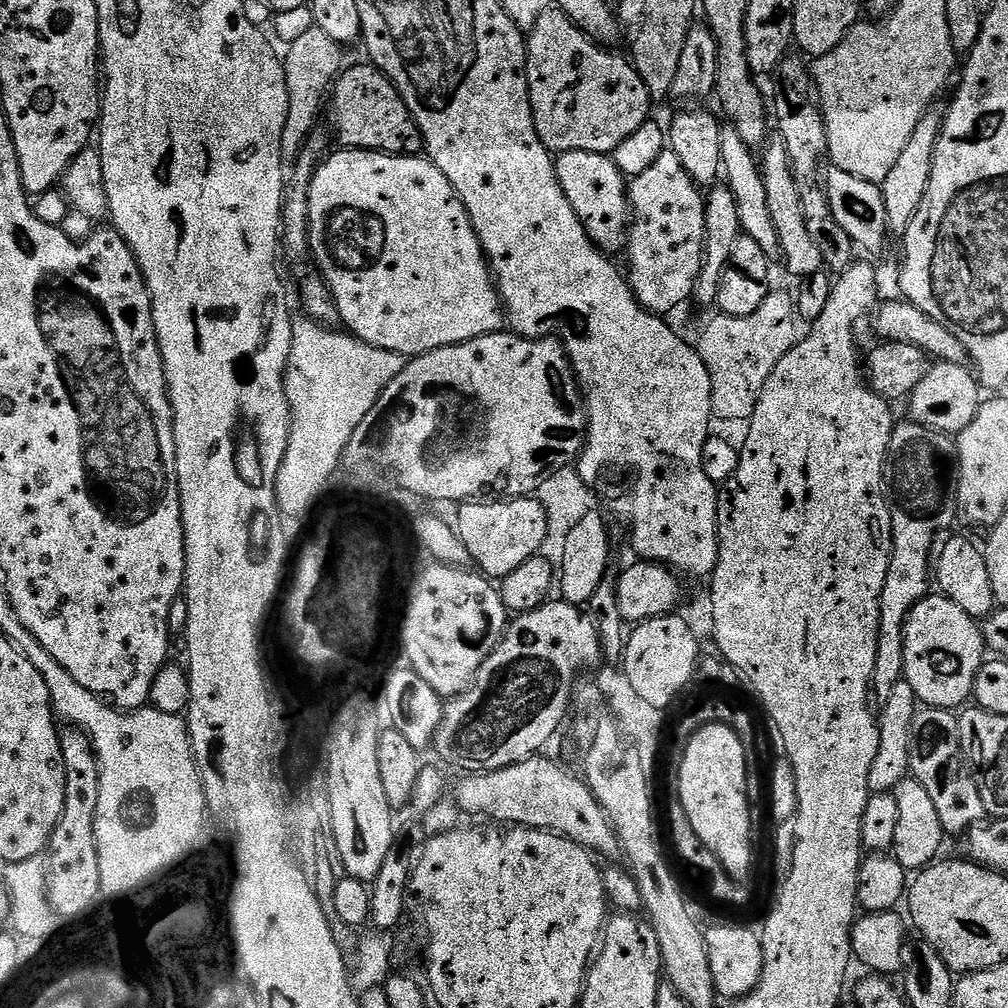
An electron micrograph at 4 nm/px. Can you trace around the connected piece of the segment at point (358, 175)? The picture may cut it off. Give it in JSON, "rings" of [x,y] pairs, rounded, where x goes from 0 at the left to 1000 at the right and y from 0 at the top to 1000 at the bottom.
{"rings":[[[330,150],[318,162],[308,181],[306,246],[308,251],[310,250],[309,257],[317,267],[322,282],[329,289],[329,295],[335,304],[337,317],[339,321],[342,321],[340,324],[348,332],[364,341],[369,341],[379,347],[394,349],[404,355],[422,353],[424,349],[430,349],[447,341],[461,341],[463,337],[497,328],[502,321],[500,303],[496,301],[496,292],[492,288],[491,278],[488,277],[488,267],[484,265],[484,255],[481,254],[474,240],[474,232],[466,220],[466,212],[458,196],[454,196],[450,185],[446,185],[446,177],[442,177],[442,173],[438,173],[438,169],[435,169],[435,165],[431,165],[429,160],[420,154],[387,155],[383,151],[336,150]]]}

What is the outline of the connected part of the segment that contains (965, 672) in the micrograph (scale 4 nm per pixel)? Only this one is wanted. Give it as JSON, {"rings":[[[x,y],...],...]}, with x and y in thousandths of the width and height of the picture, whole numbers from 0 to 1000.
{"rings":[[[923,589],[901,610],[897,622],[897,674],[907,681],[914,699],[952,704],[965,693],[970,665],[978,657],[978,640],[973,620],[964,616],[960,605],[939,590]]]}

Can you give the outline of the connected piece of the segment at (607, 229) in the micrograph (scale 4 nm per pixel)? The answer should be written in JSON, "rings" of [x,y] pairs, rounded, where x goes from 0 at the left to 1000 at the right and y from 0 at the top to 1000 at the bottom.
{"rings":[[[569,149],[555,152],[551,160],[554,181],[558,181],[558,192],[565,196],[565,204],[569,204],[569,212],[573,212],[583,235],[600,252],[608,252],[614,246],[616,249],[620,245],[621,231],[625,225],[623,183],[606,154]]]}

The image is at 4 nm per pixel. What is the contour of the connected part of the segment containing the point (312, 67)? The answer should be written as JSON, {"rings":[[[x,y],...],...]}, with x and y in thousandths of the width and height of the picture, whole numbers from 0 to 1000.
{"rings":[[[311,27],[288,44],[282,54],[282,72],[284,73],[285,117],[280,129],[280,155],[284,163],[291,162],[302,146],[306,136],[313,130],[313,121],[317,111],[319,97],[324,94],[330,79],[336,74],[340,49],[317,28]]]}

